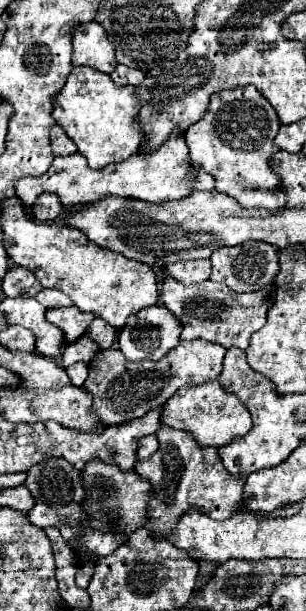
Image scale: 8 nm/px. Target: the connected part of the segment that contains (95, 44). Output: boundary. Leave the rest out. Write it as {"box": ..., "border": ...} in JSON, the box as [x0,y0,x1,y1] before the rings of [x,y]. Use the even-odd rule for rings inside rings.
{"box":[72,22,117,74],"border":[[[91,22],[91,28],[83,26],[76,28],[72,33],[72,44],[73,64],[91,66],[105,74],[111,74],[115,70],[115,66],[117,66],[115,48],[107,40],[105,30],[97,22]],[[91,30],[93,30],[93,34],[91,34]]]}

